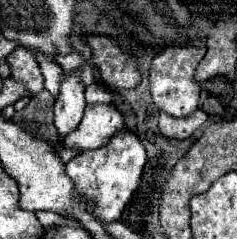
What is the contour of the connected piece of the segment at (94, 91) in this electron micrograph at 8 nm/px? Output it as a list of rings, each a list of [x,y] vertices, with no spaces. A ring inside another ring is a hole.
[[[91,83],[85,87],[85,97],[87,97],[87,103],[111,103],[109,91],[97,83]]]

